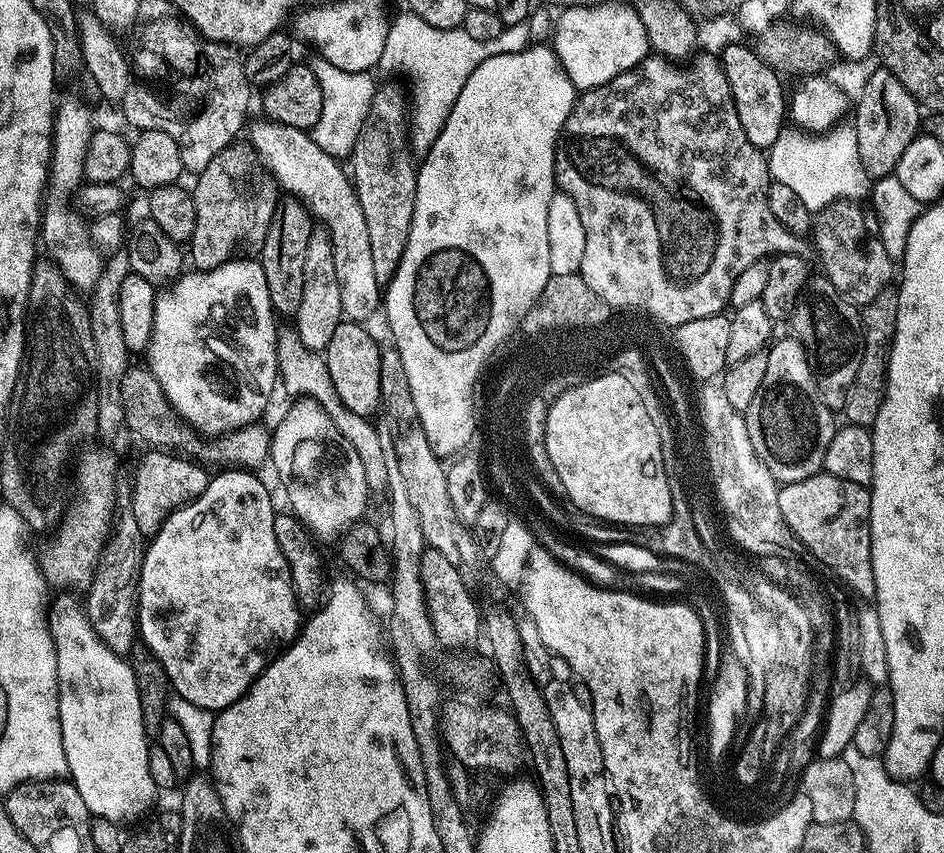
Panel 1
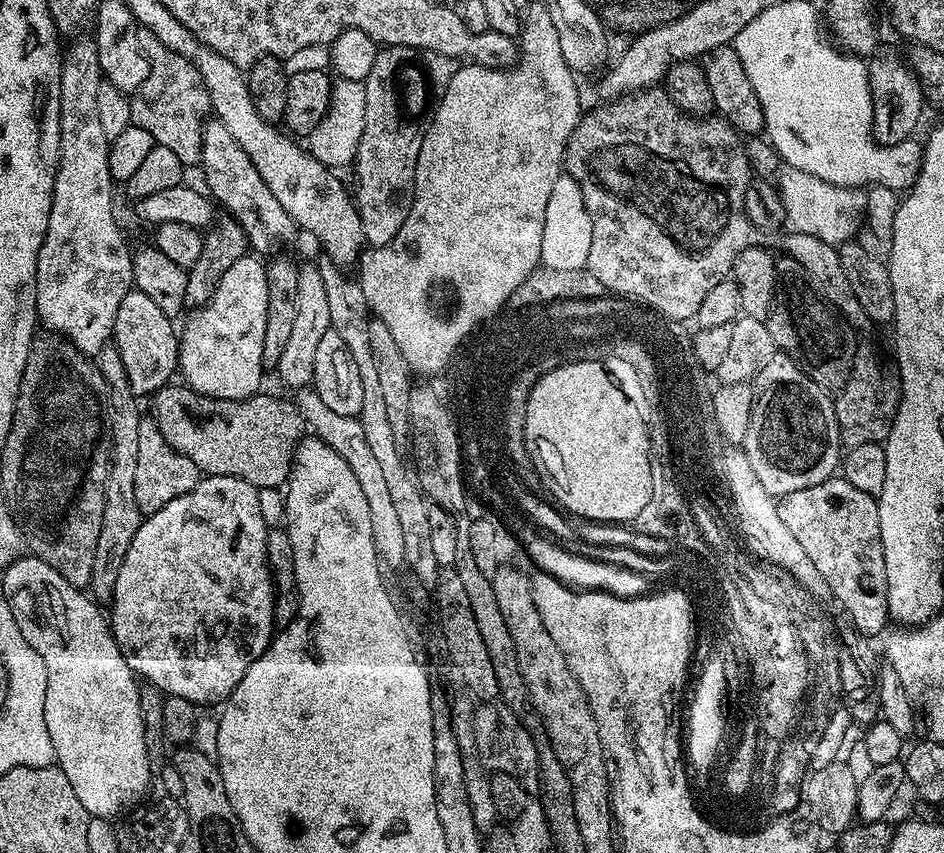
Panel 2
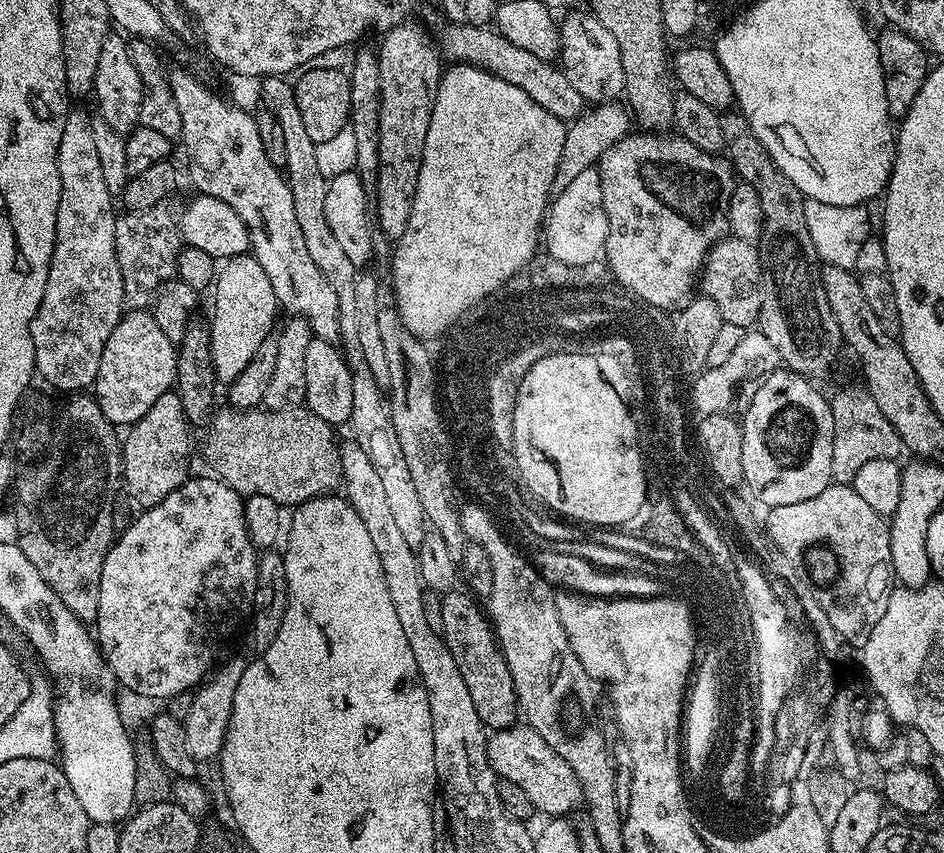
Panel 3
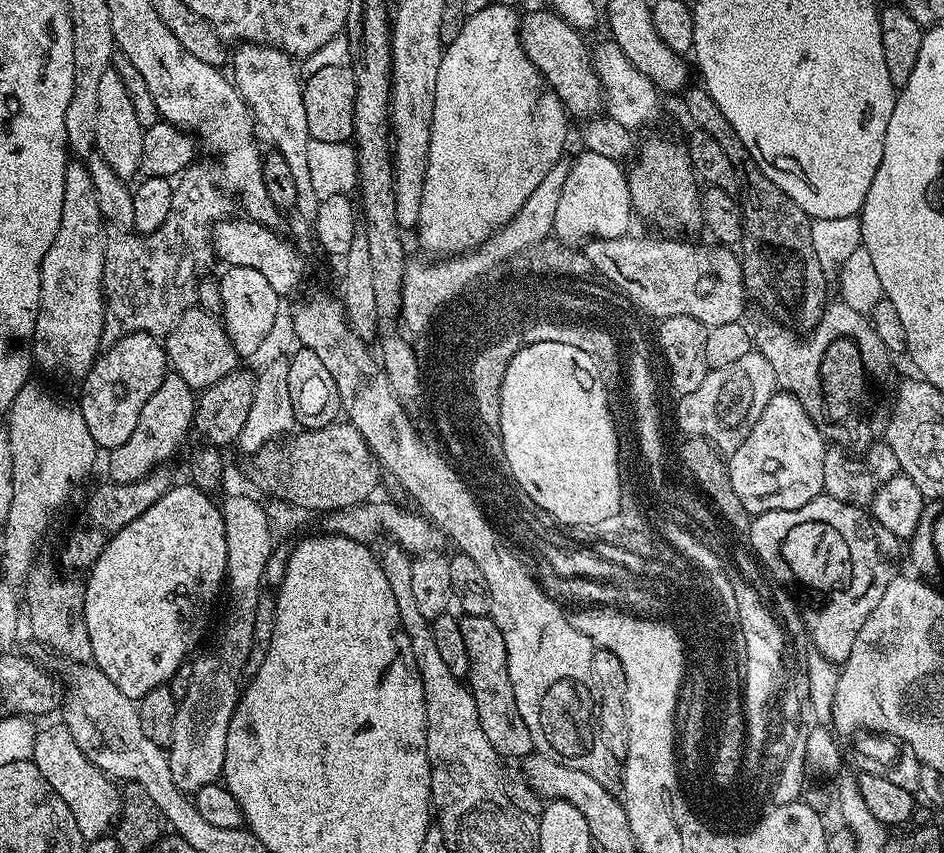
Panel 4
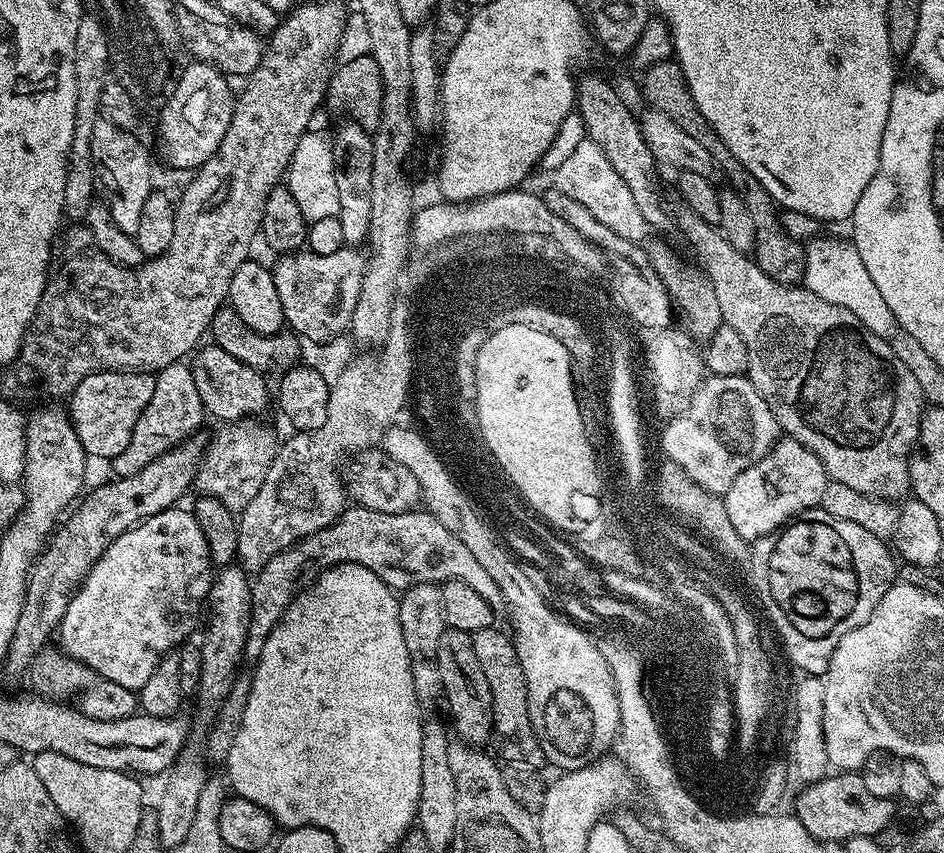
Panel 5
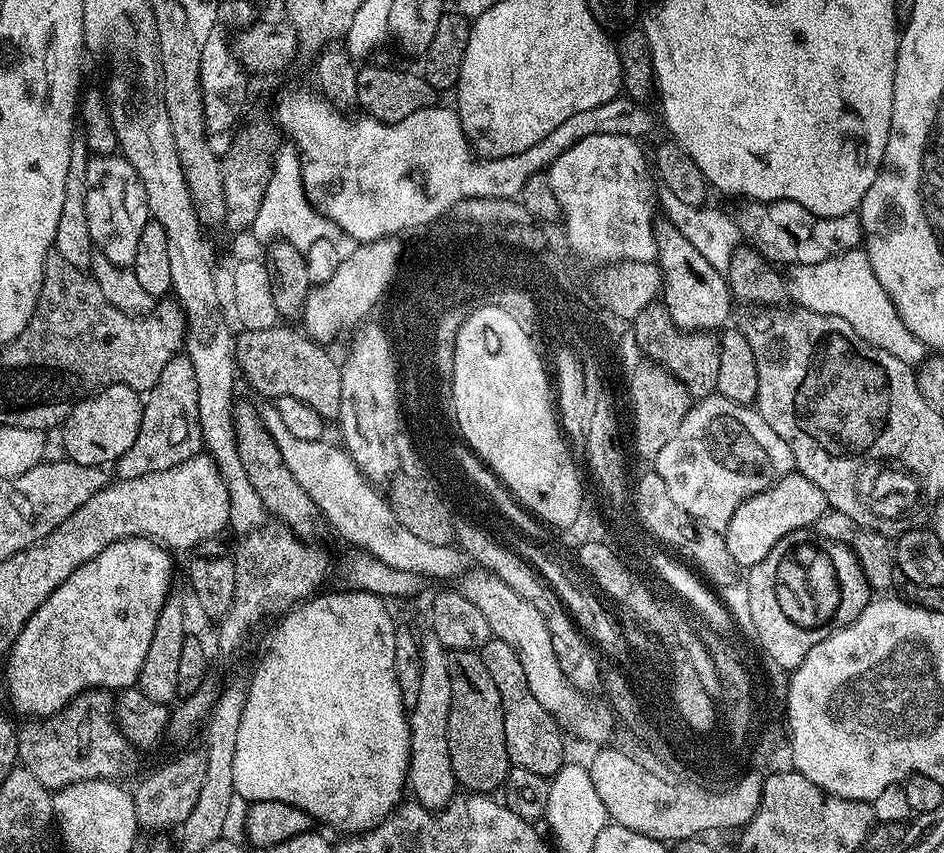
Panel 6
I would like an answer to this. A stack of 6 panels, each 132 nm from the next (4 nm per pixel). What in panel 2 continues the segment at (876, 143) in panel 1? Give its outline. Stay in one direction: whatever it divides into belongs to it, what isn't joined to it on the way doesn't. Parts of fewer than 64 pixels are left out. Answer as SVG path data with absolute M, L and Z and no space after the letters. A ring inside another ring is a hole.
M877 47L867 61L868 85L872 91L872 136L877 144L900 144L913 139L920 115L924 112L926 97L920 79L911 67L892 48Z

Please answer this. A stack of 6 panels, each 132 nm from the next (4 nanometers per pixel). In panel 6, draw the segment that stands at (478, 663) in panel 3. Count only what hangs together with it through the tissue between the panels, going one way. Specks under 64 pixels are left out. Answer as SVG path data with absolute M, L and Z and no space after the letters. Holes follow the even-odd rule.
M495 638L488 640L486 646L482 646L478 651L501 695L506 750L511 763L522 770L531 770L533 774L539 776L554 777L566 763L566 757L564 757L565 733L556 723L556 719L540 705L538 698L534 698L534 694L530 694L526 674L522 671L522 662L518 662L518 654L514 654L514 650L510 646L506 646L506 642Z

